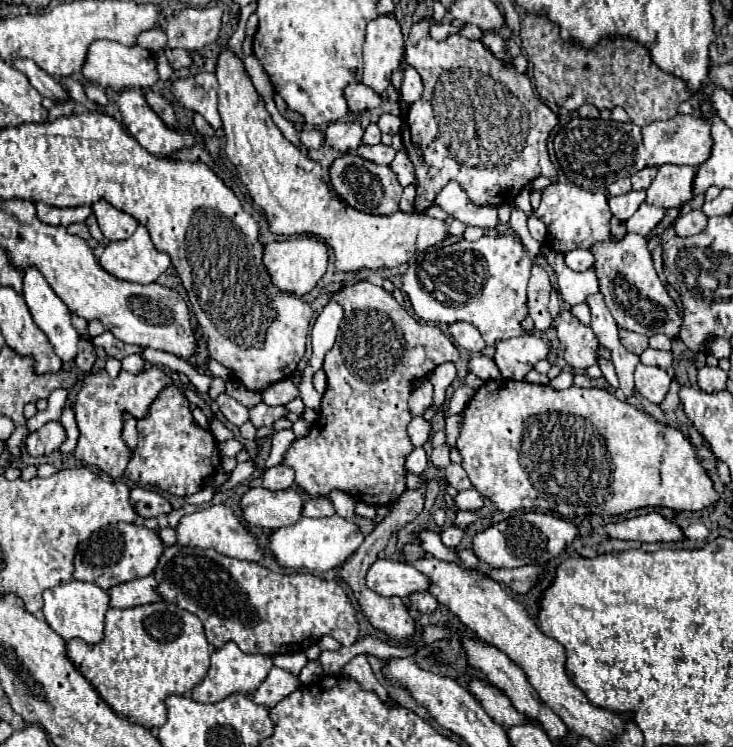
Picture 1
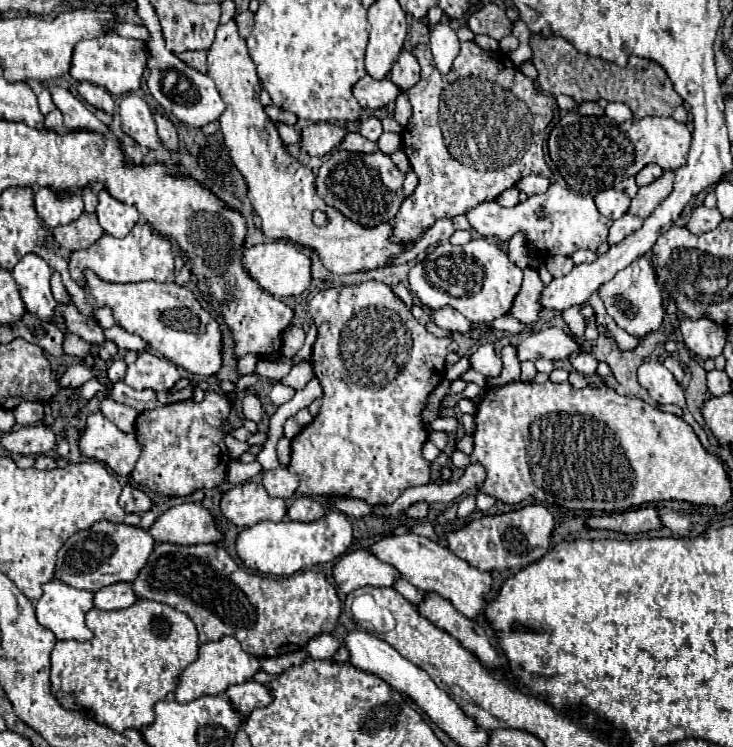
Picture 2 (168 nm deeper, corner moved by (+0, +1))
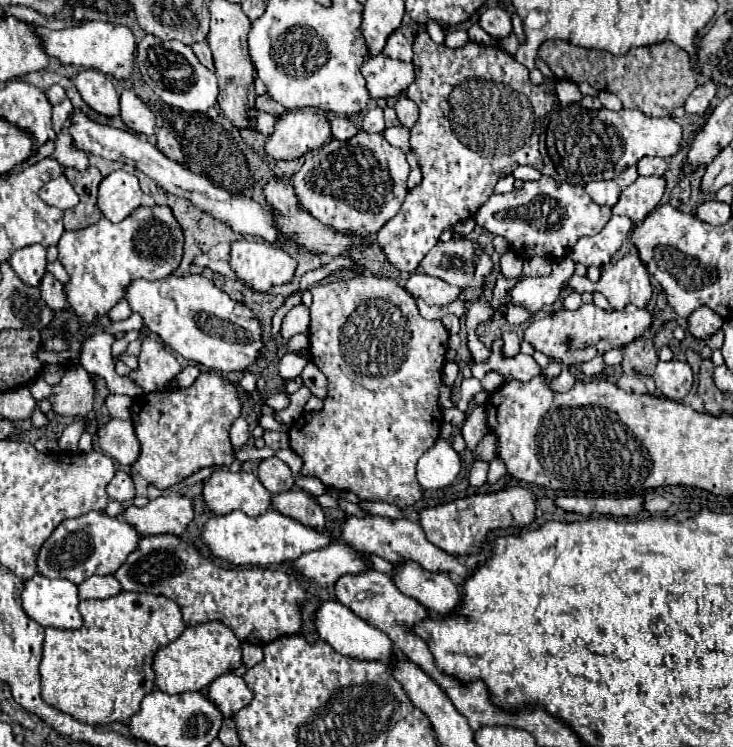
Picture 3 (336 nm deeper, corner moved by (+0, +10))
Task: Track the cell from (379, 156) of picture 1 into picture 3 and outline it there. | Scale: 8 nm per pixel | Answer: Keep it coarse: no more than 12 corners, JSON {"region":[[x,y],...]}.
{"region":[[334,116],[330,130],[336,140],[348,140],[358,132],[350,120]]}

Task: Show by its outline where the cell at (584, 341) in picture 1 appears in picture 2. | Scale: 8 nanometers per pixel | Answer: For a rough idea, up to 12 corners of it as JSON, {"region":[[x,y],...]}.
{"region":[[574,353],[570,363],[578,373],[594,375],[596,359],[588,353]]}

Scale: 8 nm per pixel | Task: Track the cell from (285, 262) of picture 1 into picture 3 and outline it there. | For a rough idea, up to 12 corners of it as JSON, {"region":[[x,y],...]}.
{"region":[[264,240],[230,244],[230,268],[256,292],[294,278],[296,260]]}

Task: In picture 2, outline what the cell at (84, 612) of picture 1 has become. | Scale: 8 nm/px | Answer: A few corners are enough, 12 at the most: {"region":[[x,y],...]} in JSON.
{"region":[[44,583],[40,625],[56,639],[90,641],[94,593]]}

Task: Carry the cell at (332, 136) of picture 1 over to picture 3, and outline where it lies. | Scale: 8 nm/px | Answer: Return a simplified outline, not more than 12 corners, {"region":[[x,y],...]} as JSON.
{"region":[[284,112],[264,152],[294,160],[330,138],[326,116]]}

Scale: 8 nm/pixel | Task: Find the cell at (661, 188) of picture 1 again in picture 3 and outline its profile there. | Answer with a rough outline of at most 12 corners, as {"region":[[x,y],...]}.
{"region":[[638,176],[620,192],[612,214],[634,224],[662,200],[666,180]]}

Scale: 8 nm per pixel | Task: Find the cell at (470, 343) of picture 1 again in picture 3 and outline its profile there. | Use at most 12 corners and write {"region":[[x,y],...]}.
{"region":[[422,272],[404,288],[414,298],[438,306],[454,302],[460,288]]}

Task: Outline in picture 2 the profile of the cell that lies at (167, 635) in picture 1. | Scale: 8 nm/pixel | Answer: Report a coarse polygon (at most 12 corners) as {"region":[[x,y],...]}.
{"region":[[138,599],[58,641],[52,691],[146,729],[196,661],[194,621]]}

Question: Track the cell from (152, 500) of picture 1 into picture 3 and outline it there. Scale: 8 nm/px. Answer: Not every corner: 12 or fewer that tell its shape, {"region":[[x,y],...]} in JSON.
{"region":[[118,470],[108,482],[108,496],[118,502],[134,498],[130,474]]}

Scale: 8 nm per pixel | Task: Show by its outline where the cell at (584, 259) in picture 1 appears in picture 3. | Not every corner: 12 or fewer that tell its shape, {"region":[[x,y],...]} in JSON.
{"region":[[612,216],[596,236],[570,252],[574,262],[606,266],[620,250],[632,222]]}

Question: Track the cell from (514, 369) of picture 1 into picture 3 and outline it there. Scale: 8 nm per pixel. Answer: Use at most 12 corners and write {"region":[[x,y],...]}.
{"region":[[628,306],[560,308],[524,340],[578,366],[642,338],[654,316]]}

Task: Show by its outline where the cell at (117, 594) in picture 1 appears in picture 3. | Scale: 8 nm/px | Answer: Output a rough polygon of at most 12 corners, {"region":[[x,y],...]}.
{"region":[[114,576],[78,584],[80,600],[104,600],[122,592]]}

